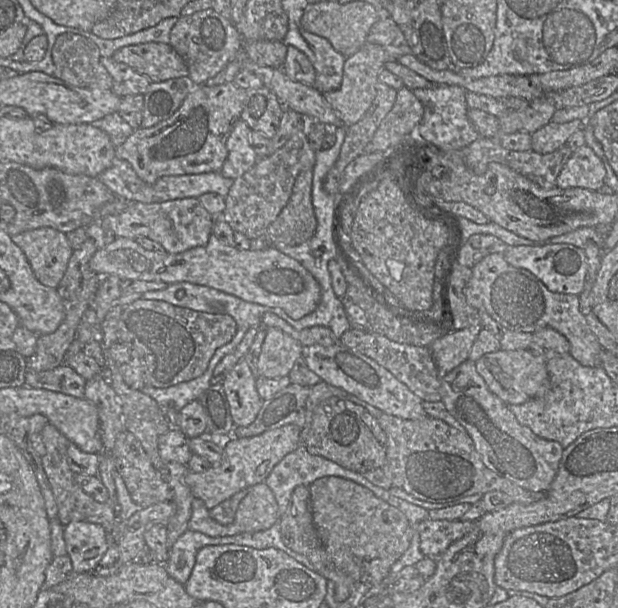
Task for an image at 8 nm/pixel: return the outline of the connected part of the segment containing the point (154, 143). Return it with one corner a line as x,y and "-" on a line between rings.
233,84
195,85
169,118
150,128
138,128
116,148
117,159
127,161
148,184
163,176
219,172
226,157
226,141
240,119
246,90

